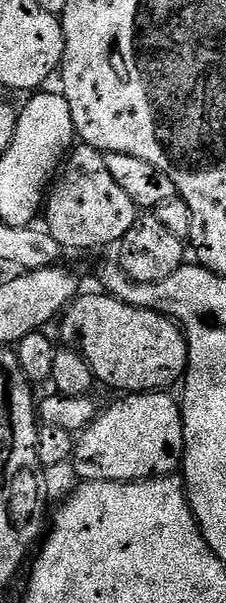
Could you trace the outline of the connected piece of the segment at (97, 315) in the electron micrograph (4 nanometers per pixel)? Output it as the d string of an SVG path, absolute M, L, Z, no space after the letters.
M107 294L100 296L77 295L63 313L60 336L65 345L84 353L93 377L108 388L117 388L117 393L154 392L171 389L171 384L181 379L188 371L188 340L181 325L163 312L151 312L145 308L135 308L118 298Z

